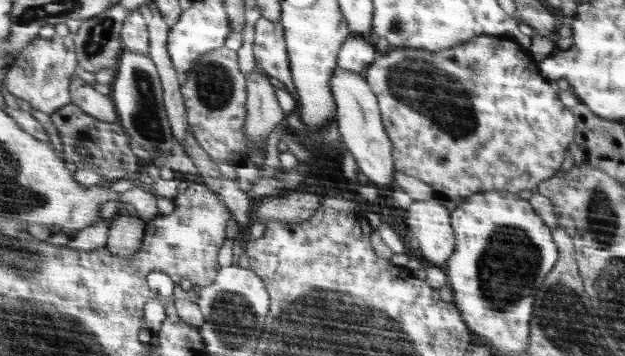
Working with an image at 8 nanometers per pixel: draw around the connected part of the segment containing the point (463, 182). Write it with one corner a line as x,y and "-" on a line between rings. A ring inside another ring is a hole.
483,35
472,38
471,41
459,46
442,49
442,51
394,49
390,53
382,55
380,59
377,56
365,70
363,76
371,85
372,92
378,97
383,127
396,147
396,151
392,151
392,159
396,159
395,169
428,183
434,191
444,191
448,197
456,199
456,197
470,197
474,193
482,194
484,191
492,191
492,189
496,189
496,191
506,189
515,194
523,189
534,191
540,183
546,182
547,179
563,170
561,167
564,167
564,159
568,159
568,155
572,151
572,144
575,142
577,119
572,107
568,107
568,103
564,103
564,99
560,99
560,91
556,91
556,87
552,87
552,79
544,76
539,68
540,61
532,58
532,51
528,47
524,47
524,43
520,43
520,39
506,35

